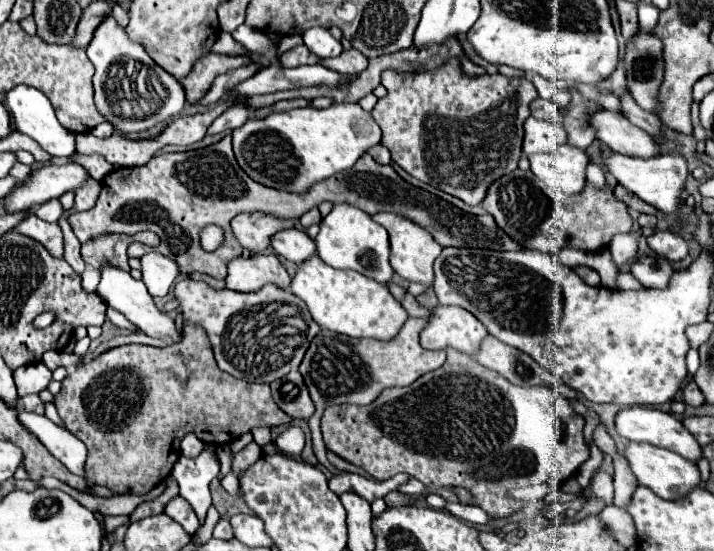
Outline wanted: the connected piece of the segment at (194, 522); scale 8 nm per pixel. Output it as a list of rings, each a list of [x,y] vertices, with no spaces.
[[[180,494],[174,496],[174,498],[166,504],[164,512],[166,512],[170,518],[178,520],[178,522],[186,528],[186,532],[190,532],[190,534],[194,534],[196,528],[200,526],[200,520],[198,520],[194,508],[192,508],[192,506],[188,504],[188,500],[184,500]]]

